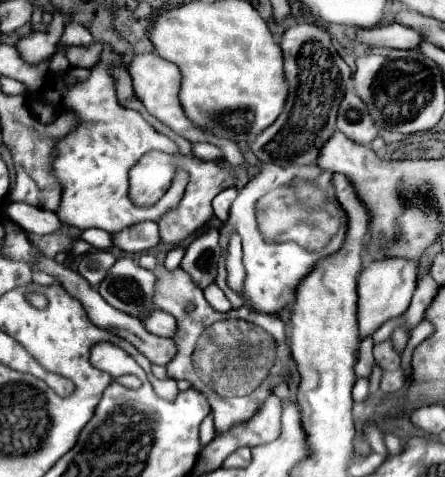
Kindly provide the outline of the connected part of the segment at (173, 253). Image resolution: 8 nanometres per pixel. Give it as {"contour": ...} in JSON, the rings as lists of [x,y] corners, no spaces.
{"contour":[[[174,248],[174,250],[170,250],[168,256],[166,256],[166,260],[164,260],[166,270],[176,270],[178,264],[180,264],[180,260],[182,260],[182,256],[184,256],[184,250],[182,250],[182,248]]]}

